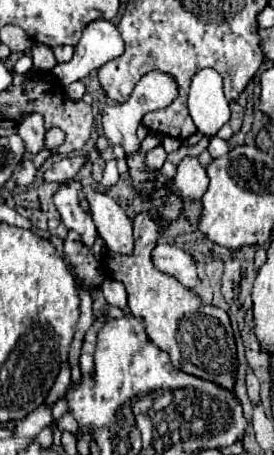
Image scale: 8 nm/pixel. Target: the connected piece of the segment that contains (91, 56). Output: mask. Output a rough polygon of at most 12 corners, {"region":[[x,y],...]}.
{"region":[[94,20],[74,58],[48,74],[62,86],[82,80],[124,52],[118,28]]}

